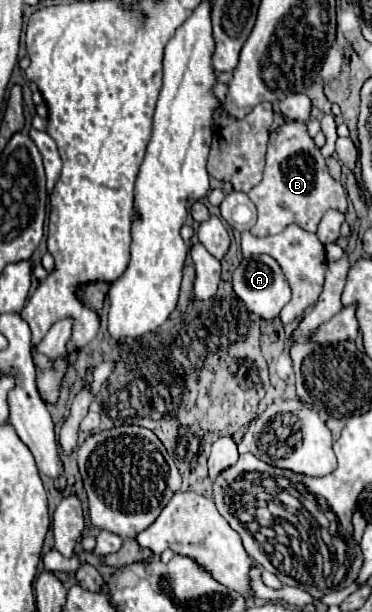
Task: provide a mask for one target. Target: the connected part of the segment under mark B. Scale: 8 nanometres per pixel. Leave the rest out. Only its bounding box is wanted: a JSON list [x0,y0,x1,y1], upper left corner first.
[248,120,348,236]

